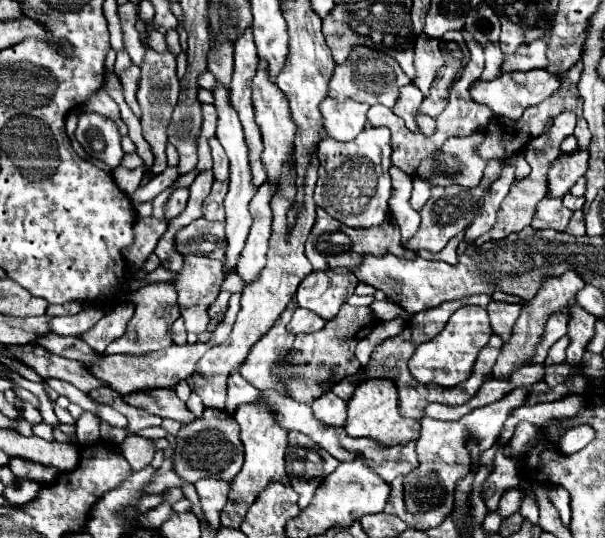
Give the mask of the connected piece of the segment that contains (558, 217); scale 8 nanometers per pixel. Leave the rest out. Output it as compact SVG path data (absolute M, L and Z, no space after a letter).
M544 197L540 201L540 205L536 207L536 215L534 215L532 227L534 229L564 231L570 217L572 217L572 211L562 205L560 197Z

